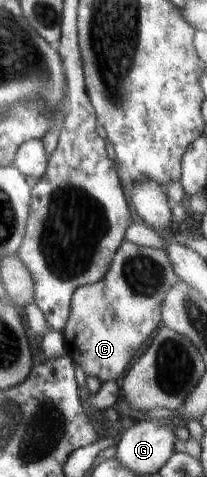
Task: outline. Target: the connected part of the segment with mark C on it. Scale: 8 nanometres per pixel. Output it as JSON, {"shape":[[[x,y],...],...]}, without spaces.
{"shape":[[[123,241],[115,251],[113,262],[103,277],[103,280],[94,285],[85,285],[78,288],[73,294],[70,306],[68,324],[62,330],[63,348],[67,354],[67,332],[69,332],[69,354],[67,356],[83,368],[85,374],[97,376],[99,380],[119,380],[121,374],[129,368],[133,362],[137,350],[143,346],[143,342],[159,329],[162,316],[160,313],[162,302],[166,294],[179,280],[172,264],[163,249],[152,246],[141,246],[132,242]]]}

